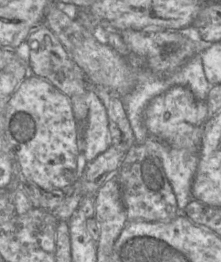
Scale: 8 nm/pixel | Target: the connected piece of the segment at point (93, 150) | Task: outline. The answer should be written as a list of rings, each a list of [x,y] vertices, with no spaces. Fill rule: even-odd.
[[[92,86],[87,89],[86,103],[89,108],[88,117],[79,129],[79,178],[87,163],[111,145],[107,110]]]

